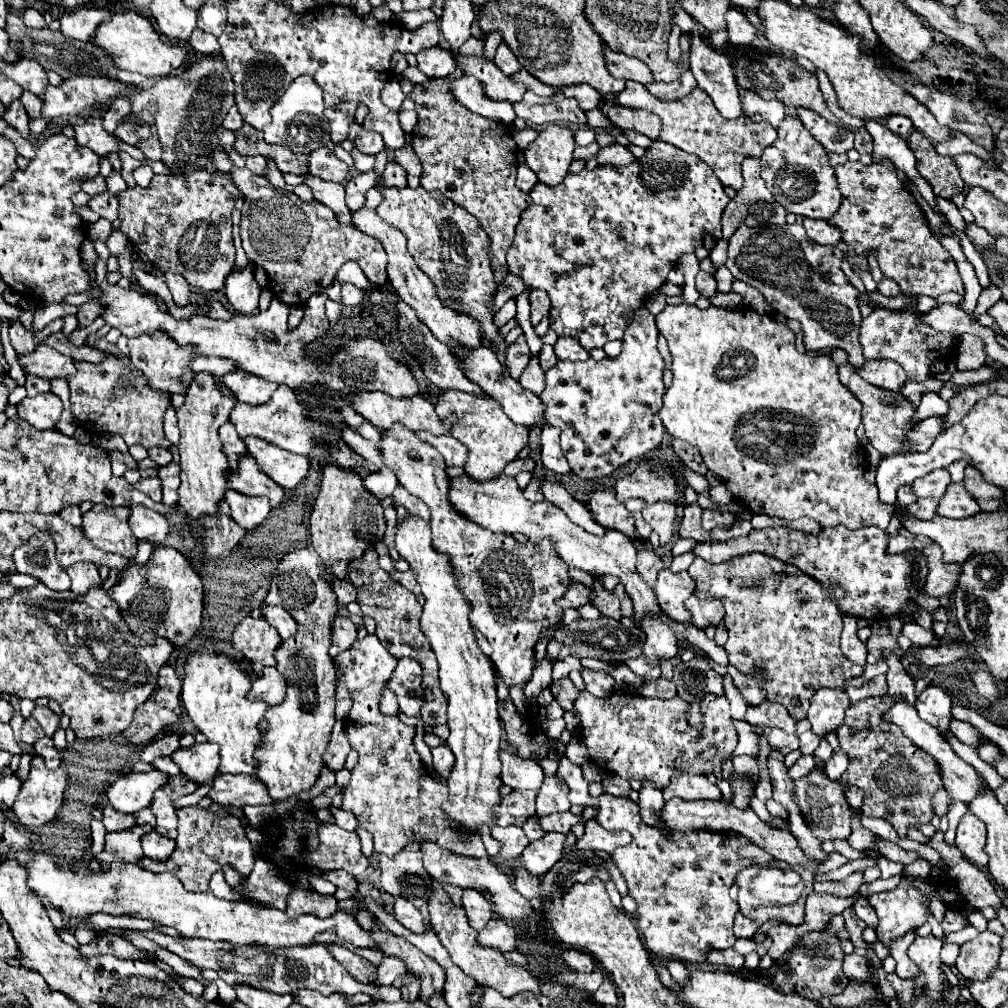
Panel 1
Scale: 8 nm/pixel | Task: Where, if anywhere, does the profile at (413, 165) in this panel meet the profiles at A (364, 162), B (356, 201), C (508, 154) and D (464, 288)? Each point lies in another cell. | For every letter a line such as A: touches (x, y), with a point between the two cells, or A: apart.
A: apart
B: apart
C: touches (419, 160)
D: touches (412, 187)

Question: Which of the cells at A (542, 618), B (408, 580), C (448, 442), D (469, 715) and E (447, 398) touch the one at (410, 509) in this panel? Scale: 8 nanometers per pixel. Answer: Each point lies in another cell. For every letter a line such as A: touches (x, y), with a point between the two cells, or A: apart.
A: touches (419, 499)
B: apart
C: apart
D: touches (414, 515)
E: apart

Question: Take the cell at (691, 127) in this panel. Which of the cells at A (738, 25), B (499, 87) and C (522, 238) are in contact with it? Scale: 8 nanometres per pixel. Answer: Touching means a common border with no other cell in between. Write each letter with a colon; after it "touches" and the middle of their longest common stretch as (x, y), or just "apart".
A: apart
B: apart
C: touches (697, 157)

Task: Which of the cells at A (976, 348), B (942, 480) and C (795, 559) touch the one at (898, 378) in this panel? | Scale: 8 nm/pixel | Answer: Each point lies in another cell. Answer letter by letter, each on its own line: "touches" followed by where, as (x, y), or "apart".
A: apart
B: apart
C: apart

